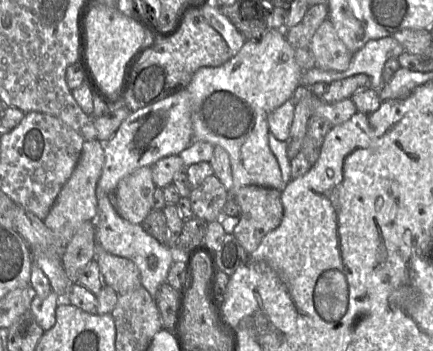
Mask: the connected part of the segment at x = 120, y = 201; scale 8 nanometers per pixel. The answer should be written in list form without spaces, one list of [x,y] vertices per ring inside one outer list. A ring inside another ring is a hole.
[[[142,167],[121,179],[115,189],[115,211],[131,224],[141,224],[153,207],[156,186],[151,167]]]

